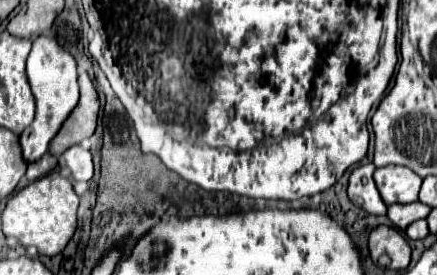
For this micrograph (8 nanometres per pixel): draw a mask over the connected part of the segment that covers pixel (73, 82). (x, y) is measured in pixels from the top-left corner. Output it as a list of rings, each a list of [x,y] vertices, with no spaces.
[[[37,37],[33,41],[33,49],[27,59],[27,77],[31,83],[33,97],[37,101],[37,113],[35,113],[35,121],[21,133],[21,147],[25,161],[37,161],[47,153],[51,139],[57,135],[59,127],[63,125],[63,119],[67,119],[67,115],[75,109],[79,101],[77,65],[73,55],[61,49],[53,37]]]

